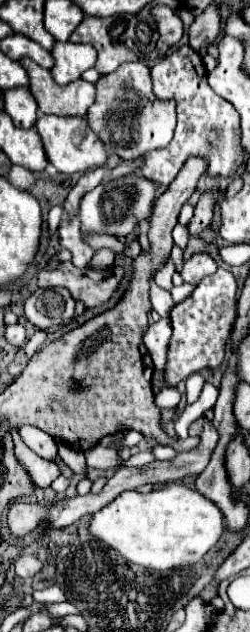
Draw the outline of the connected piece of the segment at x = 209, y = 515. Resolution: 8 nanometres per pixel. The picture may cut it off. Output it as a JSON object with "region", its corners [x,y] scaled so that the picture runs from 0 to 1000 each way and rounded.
{"region":[[[712,764],[632,771],[600,780],[496,777],[416,805],[384,809],[352,831],[368,850],[472,872],[504,888],[616,903],[664,903],[800,888],[832,869],[864,862],[888,837],[888,809],[784,780],[784,774]]]}

